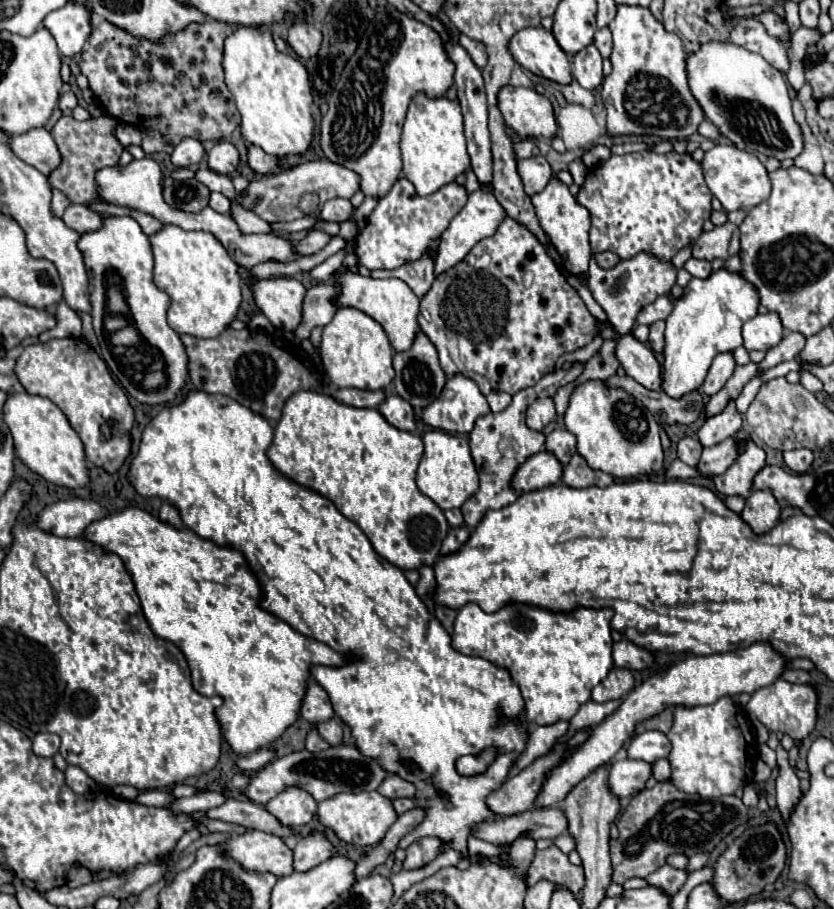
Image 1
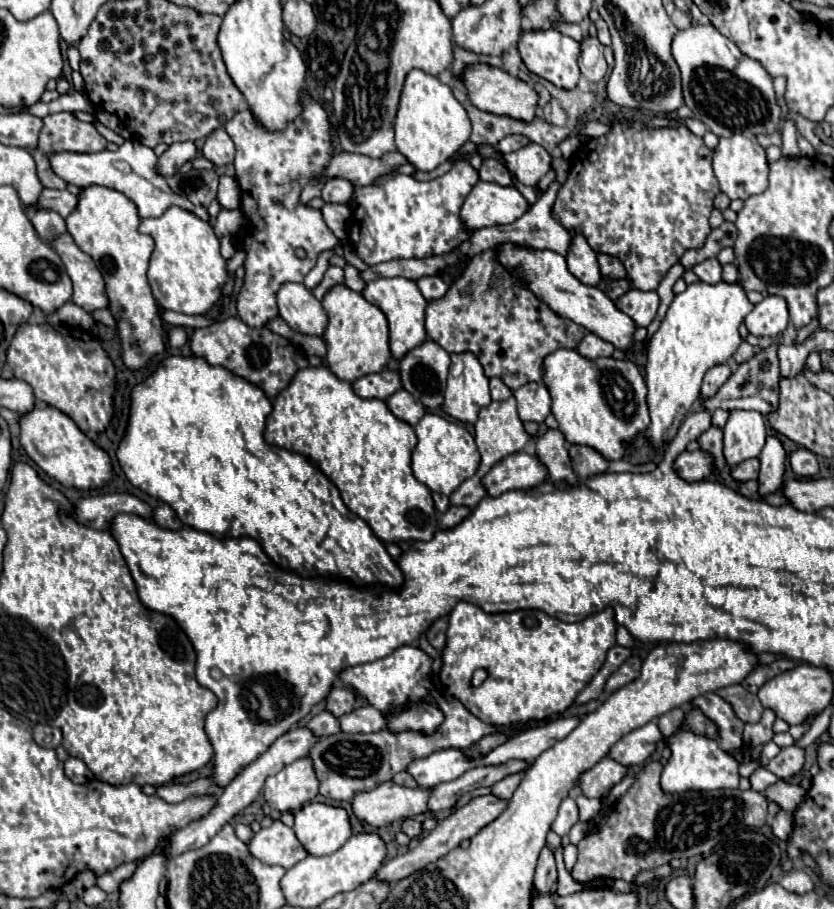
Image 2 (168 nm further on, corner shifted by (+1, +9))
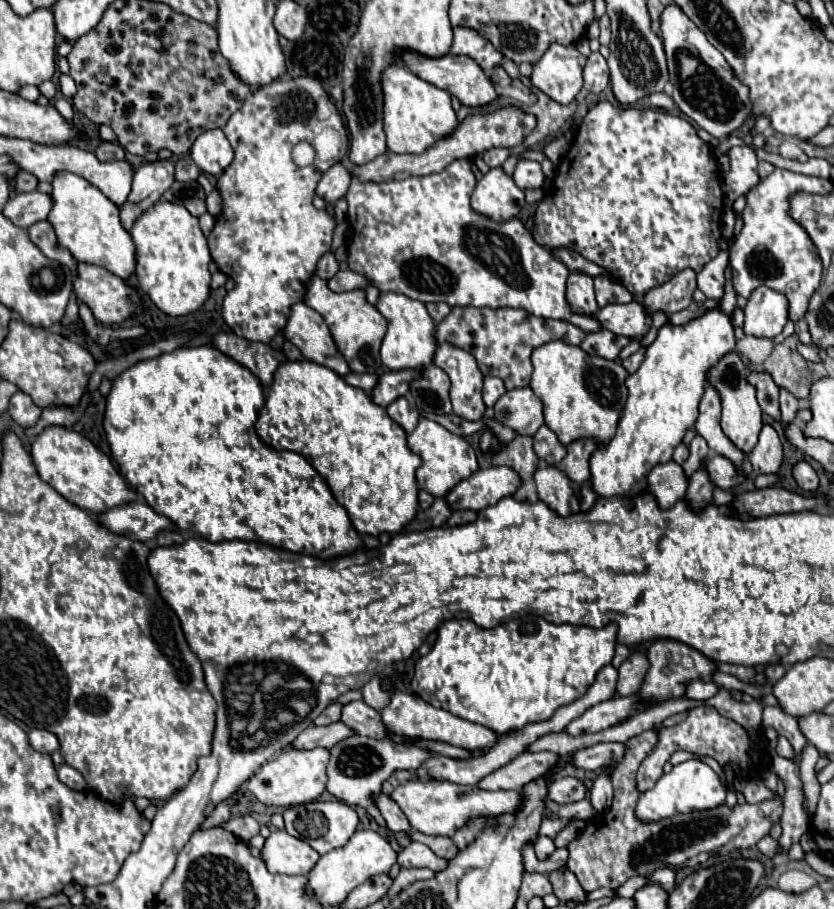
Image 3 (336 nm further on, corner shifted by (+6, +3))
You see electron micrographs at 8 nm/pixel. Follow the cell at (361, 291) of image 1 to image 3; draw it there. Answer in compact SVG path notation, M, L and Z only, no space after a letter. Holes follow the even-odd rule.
M387 292L387 294L379 296L379 302L375 306L389 322L389 330L387 330L387 334L383 338L383 346L381 346L383 364L389 370L407 370L407 368L431 366L435 350L437 350L437 338L435 338L435 322L429 316L425 304L419 300L411 300L403 294Z

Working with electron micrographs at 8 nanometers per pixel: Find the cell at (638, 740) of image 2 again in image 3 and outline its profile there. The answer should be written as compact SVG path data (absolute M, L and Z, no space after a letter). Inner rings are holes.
M609 742L609 744L597 744L591 748L577 750L573 754L573 766L583 768L583 770L599 770L607 768L611 764L617 764L625 754L625 746L619 742Z

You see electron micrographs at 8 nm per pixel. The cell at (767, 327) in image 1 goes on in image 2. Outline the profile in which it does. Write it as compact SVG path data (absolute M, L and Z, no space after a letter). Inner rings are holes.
M766 296L754 310L744 318L750 334L758 338L776 338L788 326L786 300L780 296Z

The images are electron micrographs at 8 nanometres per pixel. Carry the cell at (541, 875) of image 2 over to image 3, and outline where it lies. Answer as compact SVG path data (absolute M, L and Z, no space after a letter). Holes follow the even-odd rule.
M539 836L537 838L537 842L535 842L535 854L537 854L539 860L545 860L547 856L551 856L553 850L555 850L555 844L553 844L551 838L547 838L547 836Z

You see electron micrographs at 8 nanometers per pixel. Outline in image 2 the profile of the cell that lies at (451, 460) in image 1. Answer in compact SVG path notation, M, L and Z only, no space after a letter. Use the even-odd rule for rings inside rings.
M426 414L416 426L418 446L412 452L414 476L426 484L432 492L450 496L466 478L470 478L480 464L480 454L474 444L474 436L460 424L450 422L438 414Z

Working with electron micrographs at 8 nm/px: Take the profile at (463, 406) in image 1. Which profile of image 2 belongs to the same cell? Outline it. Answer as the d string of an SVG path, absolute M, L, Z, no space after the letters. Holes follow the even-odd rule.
M452 354L452 374L448 374L448 386L444 394L442 412L464 422L474 424L478 420L480 408L488 406L490 390L488 378L474 354Z

